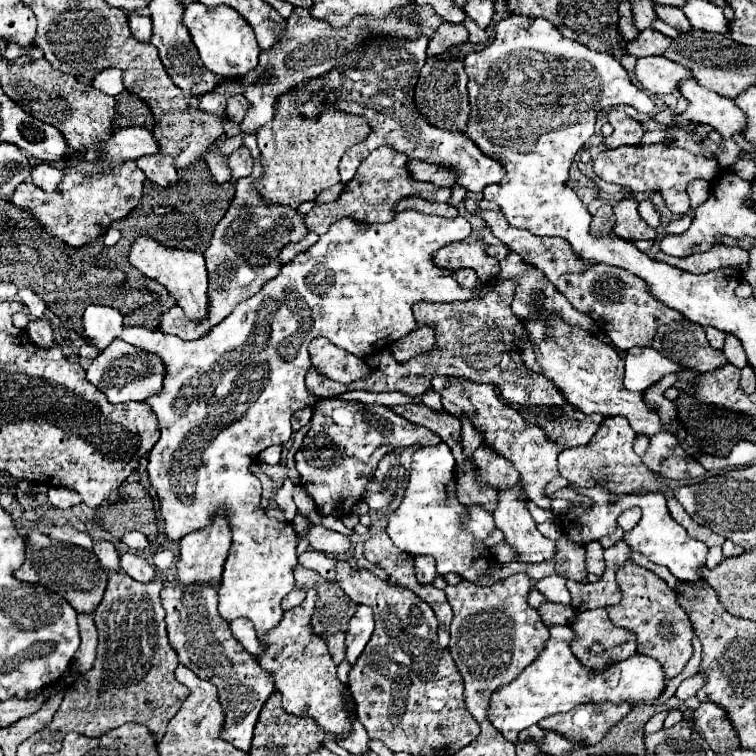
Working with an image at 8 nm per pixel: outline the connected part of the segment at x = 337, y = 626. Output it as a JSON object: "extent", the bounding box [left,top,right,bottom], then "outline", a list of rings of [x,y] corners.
{"extent":[294,566,356,664],"outline":[[[296,566],[294,570],[296,576],[296,586],[298,588],[314,588],[318,592],[318,602],[316,602],[316,612],[312,618],[312,628],[316,628],[316,632],[320,632],[320,636],[324,636],[328,640],[330,652],[334,656],[334,660],[338,660],[338,664],[346,658],[346,632],[348,632],[348,622],[356,612],[356,604],[344,594],[342,588],[338,588],[336,584],[324,580],[318,572],[306,570],[304,566]]]}

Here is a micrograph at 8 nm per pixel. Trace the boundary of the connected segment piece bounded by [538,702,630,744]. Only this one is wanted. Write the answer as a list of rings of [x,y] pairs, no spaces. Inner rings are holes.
[[[580,704],[570,712],[554,714],[540,720],[540,728],[564,732],[564,736],[572,736],[574,740],[582,740],[584,744],[596,744],[604,738],[610,726],[618,724],[630,712],[630,704]]]

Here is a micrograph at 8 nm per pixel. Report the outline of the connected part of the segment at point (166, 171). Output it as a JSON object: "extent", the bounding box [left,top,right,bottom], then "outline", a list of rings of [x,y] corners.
{"extent":[136,152,178,186],"outline":[[[162,152],[150,154],[150,156],[136,160],[136,164],[144,170],[146,178],[158,186],[170,186],[178,180],[174,160],[168,154],[162,154]]]}

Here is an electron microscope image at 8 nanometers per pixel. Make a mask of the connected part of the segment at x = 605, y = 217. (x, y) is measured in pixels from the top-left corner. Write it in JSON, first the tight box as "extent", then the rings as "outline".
{"extent":[590,204,614,234],"outline":[[[602,204],[598,208],[598,212],[594,214],[594,220],[590,224],[594,234],[612,234],[614,228],[614,214],[612,214],[612,206],[610,204]]]}

